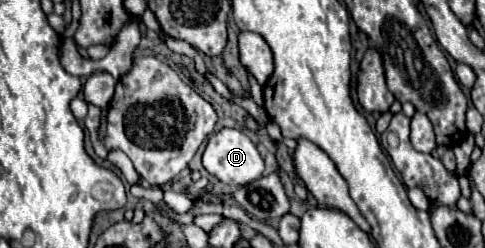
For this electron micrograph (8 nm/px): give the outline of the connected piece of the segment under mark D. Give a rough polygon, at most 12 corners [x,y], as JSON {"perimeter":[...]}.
{"perimeter":[[243,130],[209,136],[203,168],[229,186],[263,174],[261,154]]}

